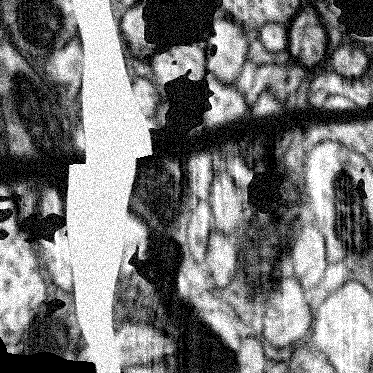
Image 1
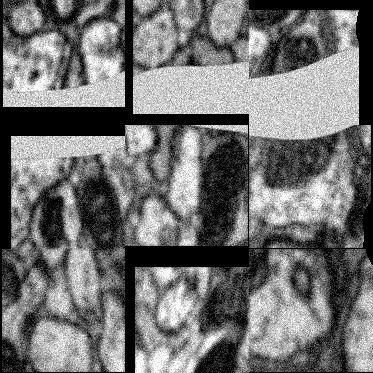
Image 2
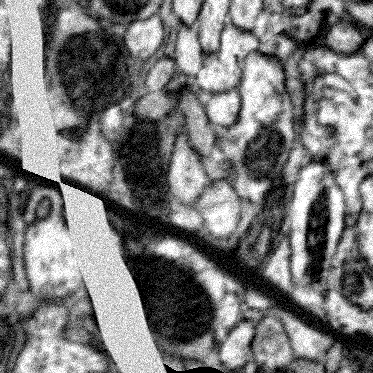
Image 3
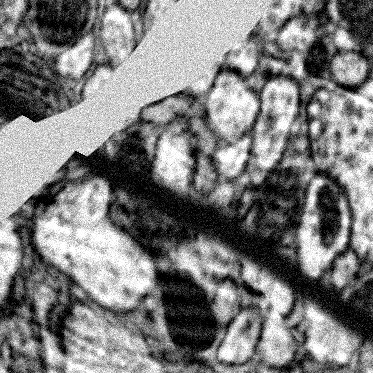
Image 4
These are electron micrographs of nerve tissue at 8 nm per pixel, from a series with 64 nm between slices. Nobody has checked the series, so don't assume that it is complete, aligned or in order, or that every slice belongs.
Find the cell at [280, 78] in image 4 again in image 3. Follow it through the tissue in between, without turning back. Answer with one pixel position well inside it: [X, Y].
[256, 148]

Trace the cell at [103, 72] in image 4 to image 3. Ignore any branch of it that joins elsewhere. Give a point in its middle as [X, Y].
[157, 78]

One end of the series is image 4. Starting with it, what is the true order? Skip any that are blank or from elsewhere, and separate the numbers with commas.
4, 2, 3, 1

